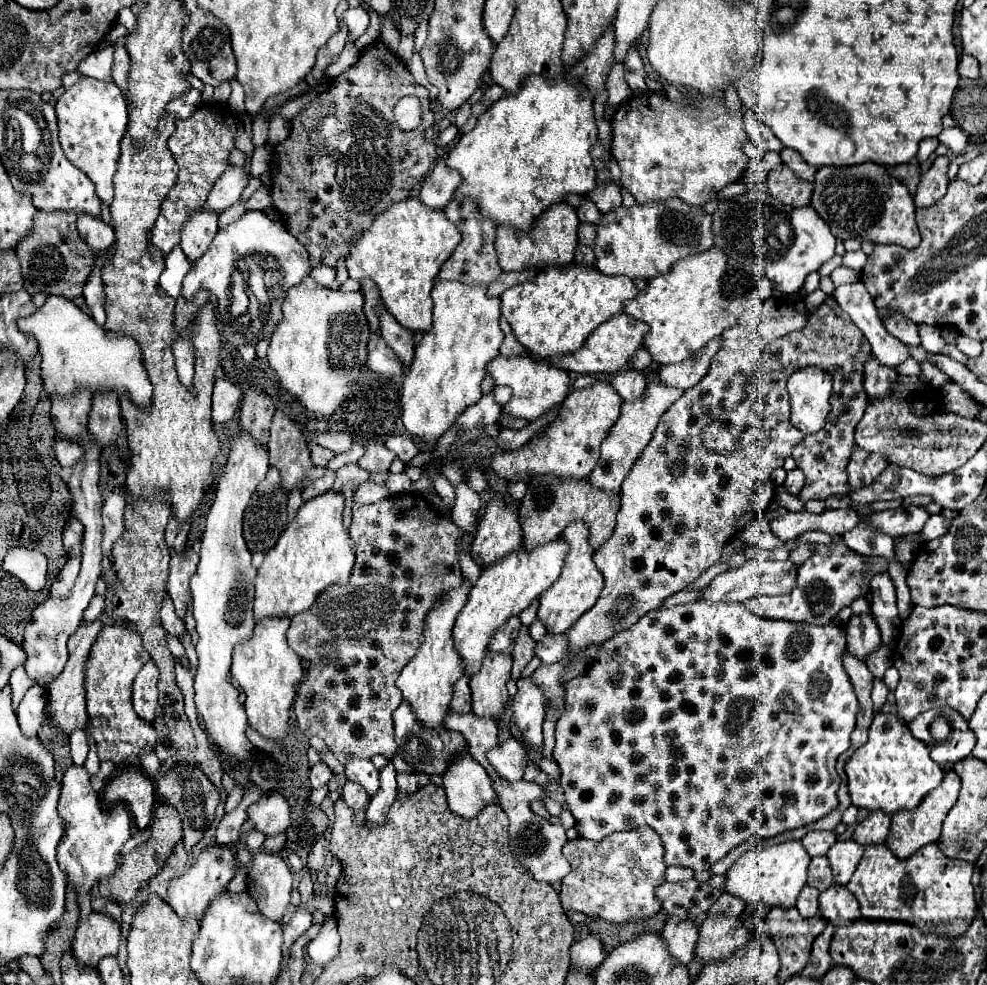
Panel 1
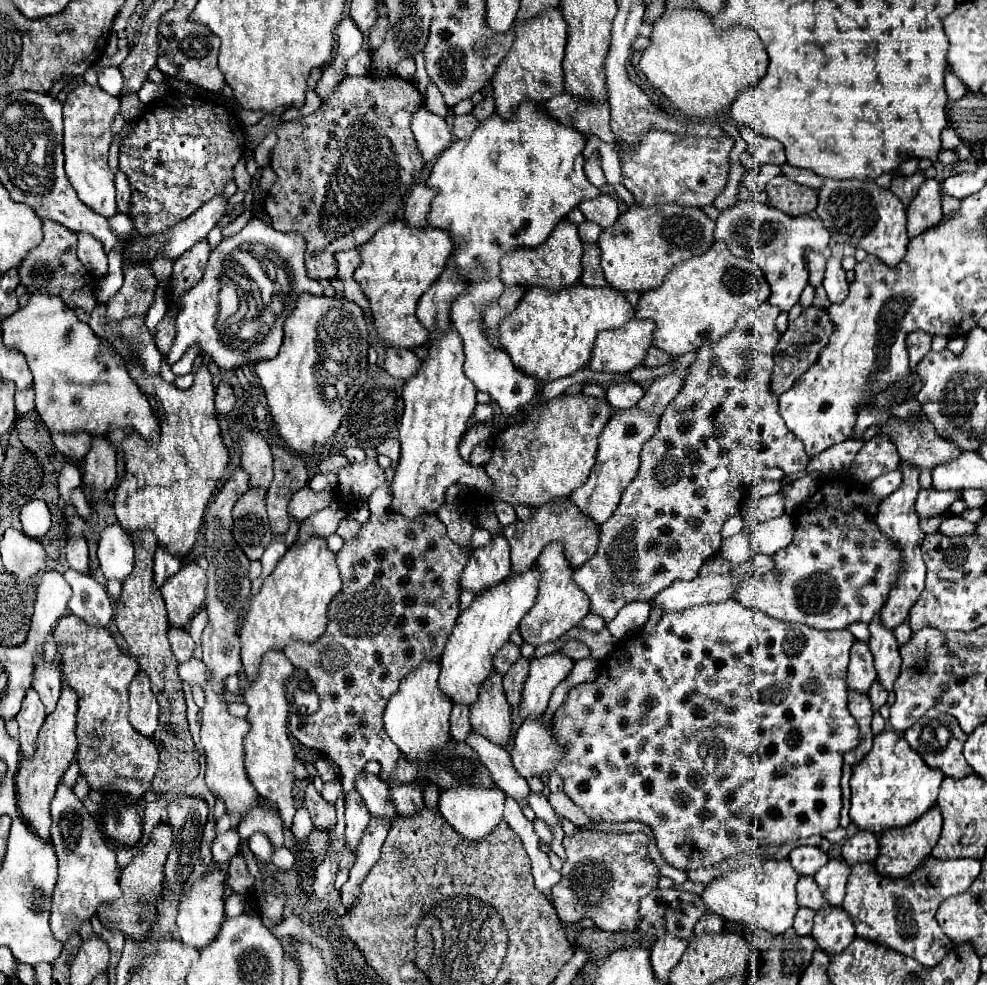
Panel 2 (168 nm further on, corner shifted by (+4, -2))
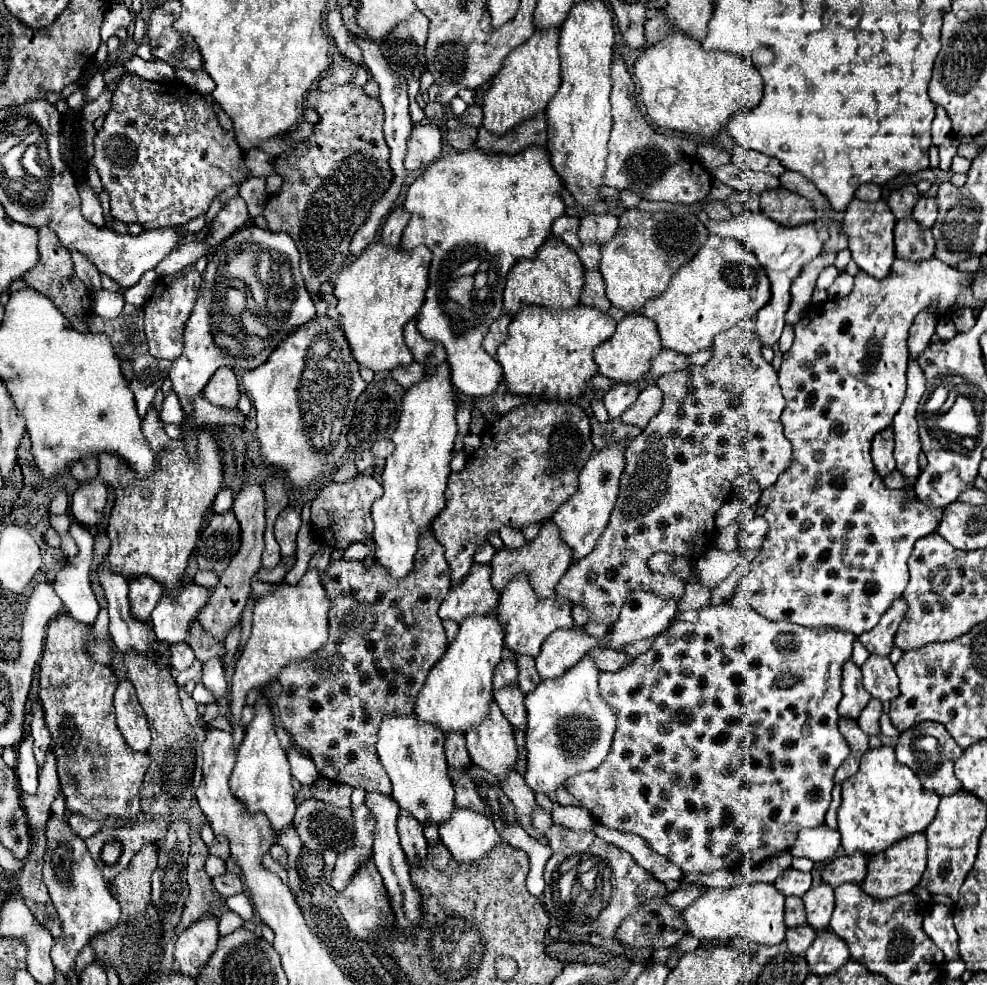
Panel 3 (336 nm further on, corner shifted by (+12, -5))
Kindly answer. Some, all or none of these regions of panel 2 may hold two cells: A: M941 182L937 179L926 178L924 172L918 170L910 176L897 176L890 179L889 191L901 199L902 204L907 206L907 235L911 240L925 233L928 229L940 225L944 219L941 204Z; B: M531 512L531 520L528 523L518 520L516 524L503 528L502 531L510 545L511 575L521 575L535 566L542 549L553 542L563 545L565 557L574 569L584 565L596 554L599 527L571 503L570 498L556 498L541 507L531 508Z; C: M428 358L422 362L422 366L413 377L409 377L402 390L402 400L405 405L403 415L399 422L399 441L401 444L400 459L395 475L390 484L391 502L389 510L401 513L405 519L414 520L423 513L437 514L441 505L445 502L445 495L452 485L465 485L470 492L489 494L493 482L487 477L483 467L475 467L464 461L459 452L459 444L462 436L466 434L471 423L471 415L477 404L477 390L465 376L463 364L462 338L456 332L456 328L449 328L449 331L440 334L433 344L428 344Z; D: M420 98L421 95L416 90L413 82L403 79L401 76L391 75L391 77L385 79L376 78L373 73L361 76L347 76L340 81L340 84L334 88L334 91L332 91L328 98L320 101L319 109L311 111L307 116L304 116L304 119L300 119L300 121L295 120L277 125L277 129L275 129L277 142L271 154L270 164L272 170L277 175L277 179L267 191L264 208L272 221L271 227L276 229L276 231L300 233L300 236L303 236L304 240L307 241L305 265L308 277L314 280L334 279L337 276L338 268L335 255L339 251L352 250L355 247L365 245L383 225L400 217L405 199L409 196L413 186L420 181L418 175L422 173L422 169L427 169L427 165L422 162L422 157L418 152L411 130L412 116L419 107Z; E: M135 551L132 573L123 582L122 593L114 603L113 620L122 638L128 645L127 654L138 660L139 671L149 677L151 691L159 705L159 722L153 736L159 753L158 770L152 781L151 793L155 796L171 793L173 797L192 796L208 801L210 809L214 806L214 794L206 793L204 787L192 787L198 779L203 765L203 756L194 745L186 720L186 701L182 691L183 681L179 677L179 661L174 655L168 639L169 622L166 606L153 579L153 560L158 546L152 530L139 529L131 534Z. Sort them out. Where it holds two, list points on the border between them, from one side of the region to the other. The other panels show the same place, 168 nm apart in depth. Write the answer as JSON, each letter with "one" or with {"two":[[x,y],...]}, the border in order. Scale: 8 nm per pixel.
{"A":{"two":[[926,178],[919,186],[909,206]]},"B":"one","C":"one","D":"one","E":"one"}

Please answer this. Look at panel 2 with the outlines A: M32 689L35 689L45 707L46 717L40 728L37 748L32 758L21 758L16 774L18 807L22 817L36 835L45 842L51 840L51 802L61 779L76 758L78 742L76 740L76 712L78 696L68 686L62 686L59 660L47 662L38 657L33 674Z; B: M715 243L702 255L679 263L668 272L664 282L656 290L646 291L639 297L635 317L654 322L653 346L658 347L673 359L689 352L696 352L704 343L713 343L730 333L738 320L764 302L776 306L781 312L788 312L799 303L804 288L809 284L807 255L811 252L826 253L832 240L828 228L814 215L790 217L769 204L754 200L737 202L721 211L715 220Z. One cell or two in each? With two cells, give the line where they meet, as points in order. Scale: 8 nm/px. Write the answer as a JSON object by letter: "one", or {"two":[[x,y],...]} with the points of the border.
{"A":{"two":[[61,685],[55,708],[46,716]]},"B":{"two":[[715,241],[721,240],[735,256],[751,259],[759,267],[769,285],[768,301]]}}

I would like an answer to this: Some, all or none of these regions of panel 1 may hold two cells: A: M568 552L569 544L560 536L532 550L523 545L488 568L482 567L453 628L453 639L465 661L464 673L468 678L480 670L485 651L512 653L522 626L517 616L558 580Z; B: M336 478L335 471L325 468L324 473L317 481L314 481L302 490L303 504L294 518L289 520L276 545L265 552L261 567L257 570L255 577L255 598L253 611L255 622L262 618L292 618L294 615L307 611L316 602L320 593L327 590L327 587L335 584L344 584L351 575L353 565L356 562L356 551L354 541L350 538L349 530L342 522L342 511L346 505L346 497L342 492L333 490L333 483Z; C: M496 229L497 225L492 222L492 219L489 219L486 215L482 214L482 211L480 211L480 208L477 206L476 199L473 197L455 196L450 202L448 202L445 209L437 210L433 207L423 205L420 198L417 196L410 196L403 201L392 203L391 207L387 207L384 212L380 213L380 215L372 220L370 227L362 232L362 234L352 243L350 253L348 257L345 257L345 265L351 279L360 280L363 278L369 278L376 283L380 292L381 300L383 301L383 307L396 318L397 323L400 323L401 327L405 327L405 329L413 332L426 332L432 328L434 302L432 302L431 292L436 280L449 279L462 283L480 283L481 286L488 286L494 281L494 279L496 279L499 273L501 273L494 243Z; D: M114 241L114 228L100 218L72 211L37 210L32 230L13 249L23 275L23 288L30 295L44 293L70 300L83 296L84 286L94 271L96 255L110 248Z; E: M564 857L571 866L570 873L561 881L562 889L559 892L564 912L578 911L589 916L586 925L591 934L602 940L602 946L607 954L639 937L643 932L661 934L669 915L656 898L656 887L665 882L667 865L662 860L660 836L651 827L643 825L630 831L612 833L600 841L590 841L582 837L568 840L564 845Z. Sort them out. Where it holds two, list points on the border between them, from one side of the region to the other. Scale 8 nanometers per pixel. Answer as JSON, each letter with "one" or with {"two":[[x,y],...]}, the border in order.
{"A":{"two":[[516,616],[509,618],[490,637],[487,643],[488,649]]},"B":{"two":[[332,490],[318,494],[314,498],[303,502]]},"C":{"two":[[443,210],[445,216],[459,230],[461,239],[444,261],[436,279]]},"D":{"two":[[77,214],[77,233],[96,254]]},"E":{"two":[[662,910],[652,916],[633,917],[623,922],[611,922],[597,915],[589,916]]}}

